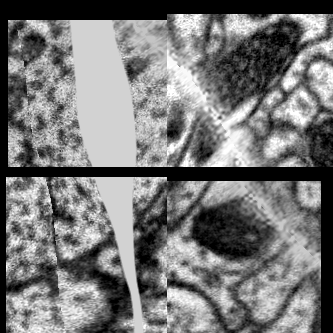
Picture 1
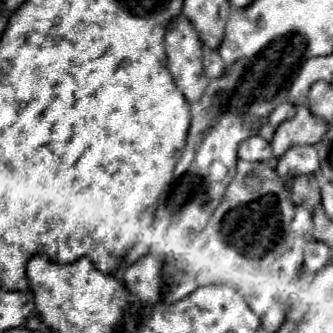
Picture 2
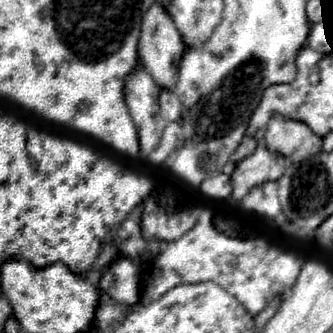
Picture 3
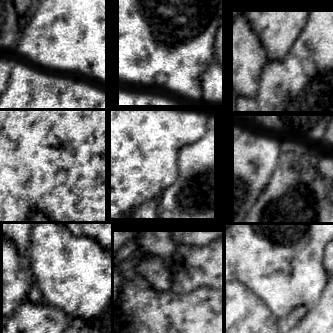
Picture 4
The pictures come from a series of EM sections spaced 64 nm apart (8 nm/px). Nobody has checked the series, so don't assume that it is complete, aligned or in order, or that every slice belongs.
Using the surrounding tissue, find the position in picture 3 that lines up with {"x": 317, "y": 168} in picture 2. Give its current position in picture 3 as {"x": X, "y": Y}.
{"x": 274, "y": 207}

